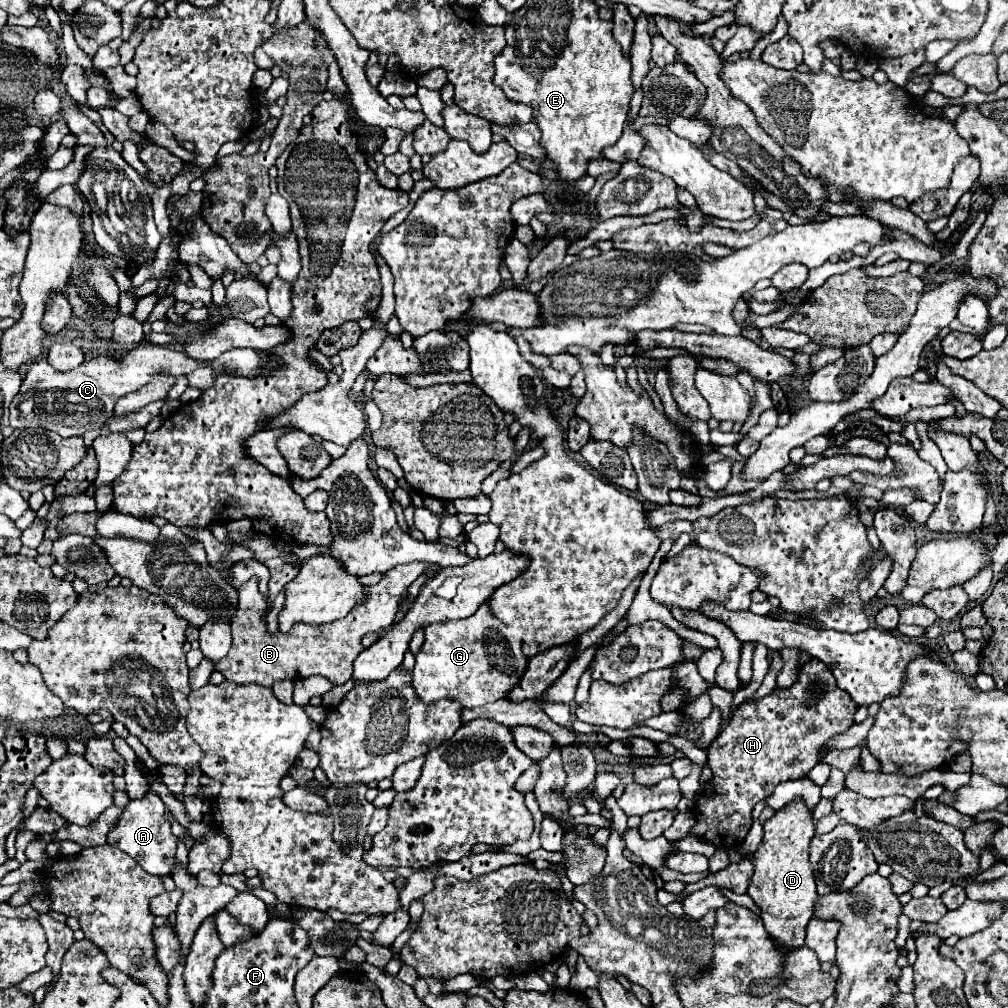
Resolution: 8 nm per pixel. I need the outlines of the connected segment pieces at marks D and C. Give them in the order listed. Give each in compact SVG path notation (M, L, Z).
M793 800L785 808L777 810L773 818L763 824L763 842L759 850L753 854L753 876L747 886L747 894L761 908L761 918L765 930L773 936L773 940L783 948L799 948L805 944L805 928L813 916L813 904L817 900L813 868L809 864L809 842L813 838L813 812L805 806L803 800Z
M141 342L135 350L131 350L123 358L115 358L115 356L91 358L71 372L59 372L45 358L41 358L41 360L35 360L25 372L21 390L13 398L9 426L13 430L43 428L43 430L57 432L63 438L83 436L89 430L103 428L105 420L113 416L115 402L121 396L145 384L149 376L153 376L153 372L173 372L175 378L187 374L189 386L205 390L209 388L209 384L213 384L213 376L217 372L237 372L241 376L257 376L263 372L261 368L271 372L275 368L275 362L267 360L265 356L259 354L259 350L251 350L251 348L233 348L225 352L219 360L201 364L197 360L191 360L185 352L177 352L177 350L163 348L159 344L149 344L149 342Z

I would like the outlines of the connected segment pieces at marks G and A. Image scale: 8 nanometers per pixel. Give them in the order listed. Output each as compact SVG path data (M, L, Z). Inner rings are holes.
M487 602L479 606L479 610L465 620L445 620L435 622L425 628L425 642L421 650L415 654L413 668L413 688L421 700L433 702L439 698L453 698L461 702L465 708L477 708L505 698L521 680L529 664L529 658L521 650L521 640L509 636L507 626L491 614Z
M147 792L141 800L131 800L121 814L117 826L109 832L107 840L111 846L129 854L147 874L167 876L173 870L179 840L171 832L171 822L165 816L165 804L157 796L157 792Z

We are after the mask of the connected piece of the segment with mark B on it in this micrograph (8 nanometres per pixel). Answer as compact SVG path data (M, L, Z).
M411 562L411 564L397 564L391 570L383 574L383 580L375 586L371 586L371 596L365 606L355 608L349 616L321 624L311 626L297 622L289 632L269 632L265 614L269 610L269 596L261 594L257 588L257 578L247 580L243 586L237 588L239 600L237 600L237 612L231 616L231 636L233 644L225 658L217 662L217 670L229 680L237 684L259 684L259 686L273 686L281 680L295 680L295 678L307 678L307 676L325 676L331 684L345 684L353 674L353 660L357 654L361 654L365 648L361 644L361 638L369 632L381 632L383 628L391 626L397 614L397 600L401 598L401 592L415 582L425 572L425 562Z

